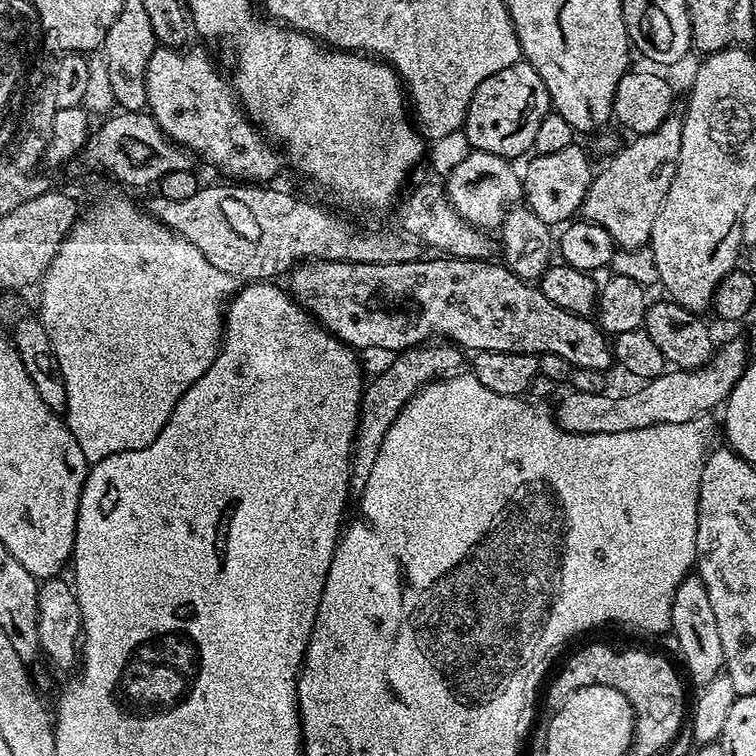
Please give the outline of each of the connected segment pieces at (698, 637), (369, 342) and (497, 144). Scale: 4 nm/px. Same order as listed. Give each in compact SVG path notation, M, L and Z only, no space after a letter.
M689 574L678 586L672 603L671 635L676 636L681 647L679 659L684 659L683 671L688 671L687 679L696 683L697 689L702 689L716 676L725 671L722 637L718 631L718 617L710 603L710 593L706 590L706 582L698 574Z
M436 258L440 260L411 260L401 264L351 264L348 260L310 260L301 262L291 269L287 277L287 287L297 304L310 313L315 319L319 320L332 335L339 337L344 344L357 350L363 348L385 348L391 354L399 353L406 348L415 348L422 344L435 341L437 338L443 338L461 349L469 350L473 348L473 353L482 352L513 352L514 354L526 354L539 357L542 354L562 354L566 362L570 362L573 369L589 368L592 372L604 372L608 367L614 364L614 344L606 335L603 328L595 319L587 316L579 316L570 310L562 310L562 306L554 306L546 294L540 292L535 283L518 278L503 263L493 262L492 260L457 260L455 258Z
M521 62L490 74L482 86L478 86L468 119L464 121L462 136L472 143L477 152L489 152L499 156L517 158L523 152L531 153L534 138L542 126L544 115L550 110L550 97L547 86L532 68L531 64Z

